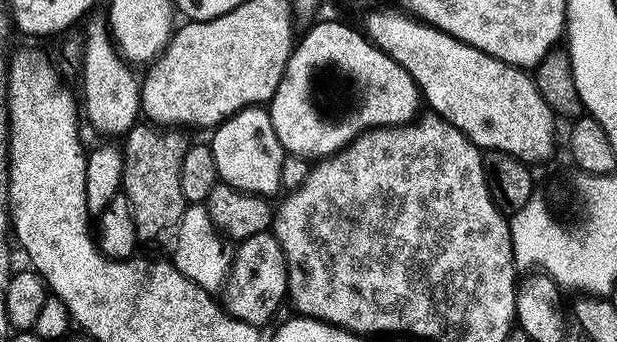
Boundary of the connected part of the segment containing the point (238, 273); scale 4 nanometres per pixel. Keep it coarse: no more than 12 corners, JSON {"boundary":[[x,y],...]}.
{"boundary":[[272,230],[242,239],[223,288],[236,319],[265,322],[287,299]]}

